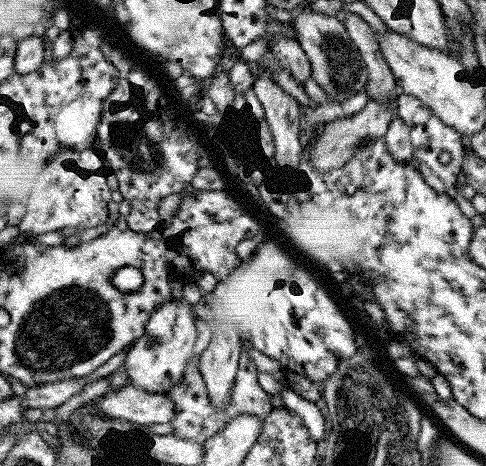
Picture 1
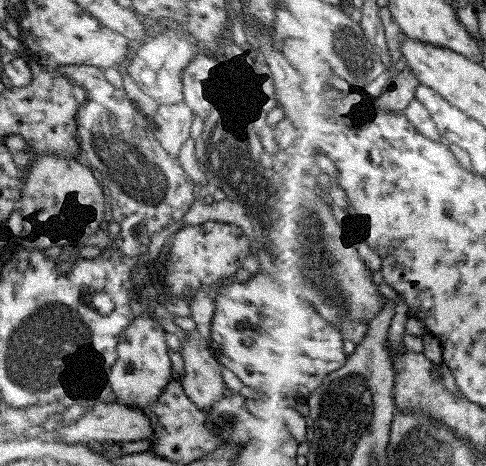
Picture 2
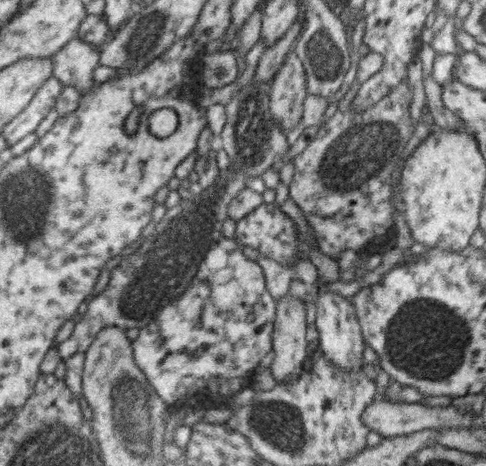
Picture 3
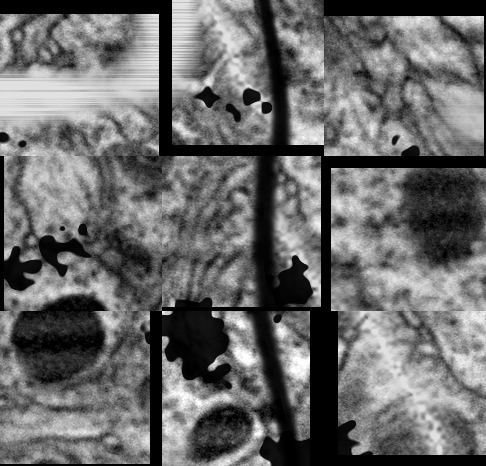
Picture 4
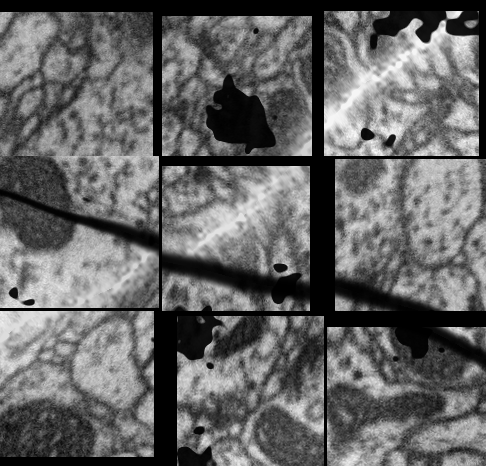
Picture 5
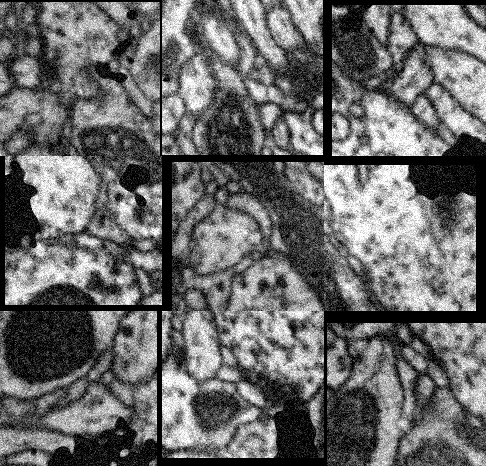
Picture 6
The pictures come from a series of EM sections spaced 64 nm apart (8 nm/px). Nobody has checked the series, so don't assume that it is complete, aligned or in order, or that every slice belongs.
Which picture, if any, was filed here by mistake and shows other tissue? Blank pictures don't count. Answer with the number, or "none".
none

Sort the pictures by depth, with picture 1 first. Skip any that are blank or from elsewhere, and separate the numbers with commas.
1, 2, 6, 3, 4, 5

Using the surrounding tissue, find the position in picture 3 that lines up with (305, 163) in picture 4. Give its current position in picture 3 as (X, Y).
(152, 171)

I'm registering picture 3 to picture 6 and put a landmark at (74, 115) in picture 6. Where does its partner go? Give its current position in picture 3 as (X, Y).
(405, 108)

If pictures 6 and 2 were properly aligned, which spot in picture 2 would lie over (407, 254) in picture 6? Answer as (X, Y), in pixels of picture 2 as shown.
(422, 239)

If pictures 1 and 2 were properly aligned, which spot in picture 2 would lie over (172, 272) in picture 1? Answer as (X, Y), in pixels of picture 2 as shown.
(142, 299)

